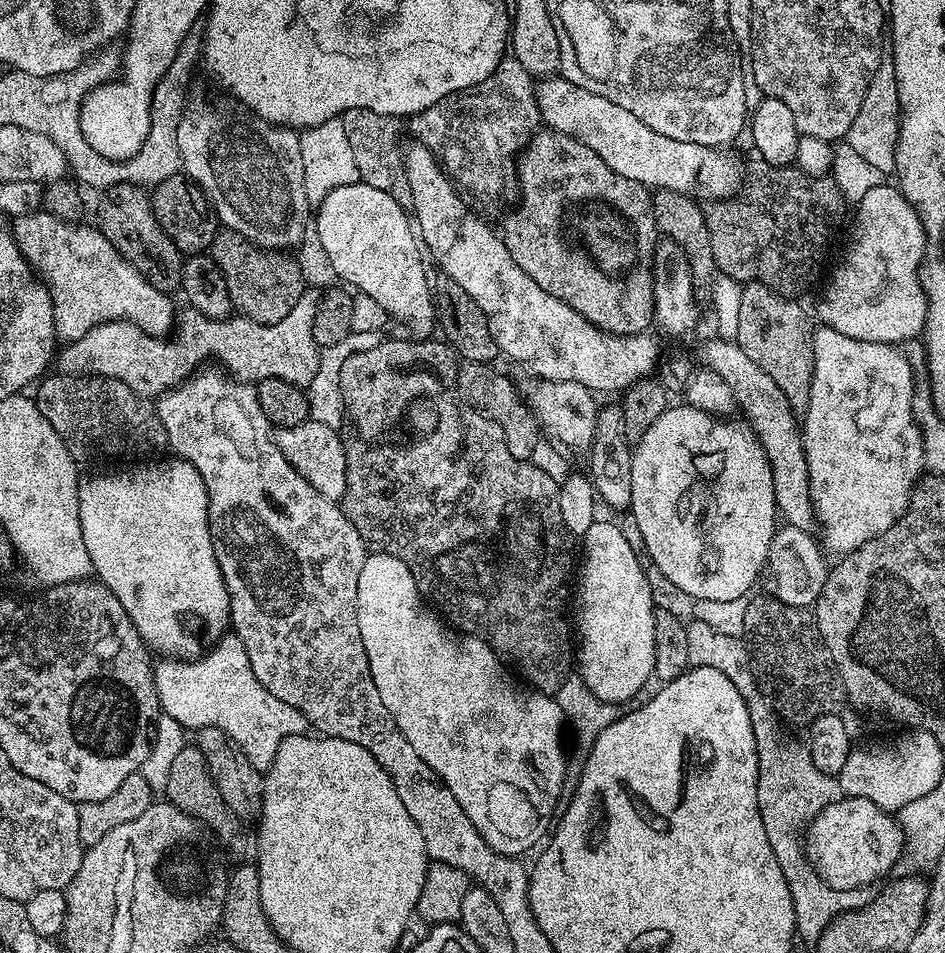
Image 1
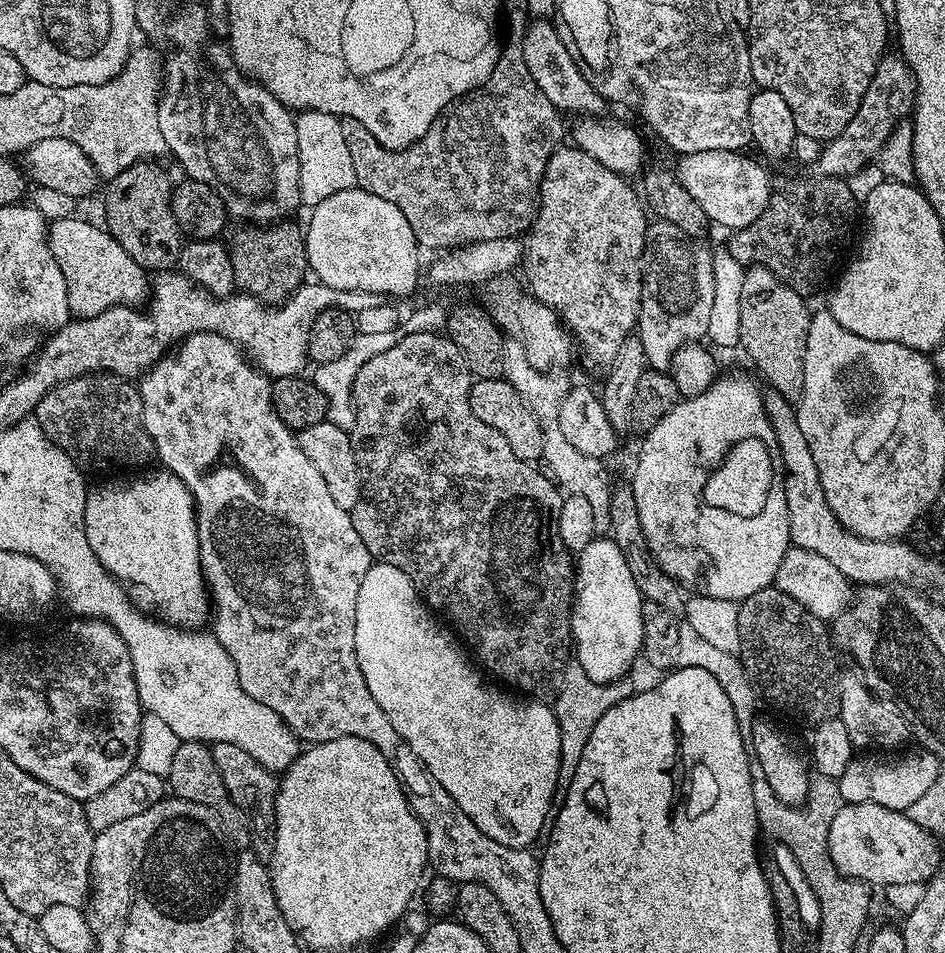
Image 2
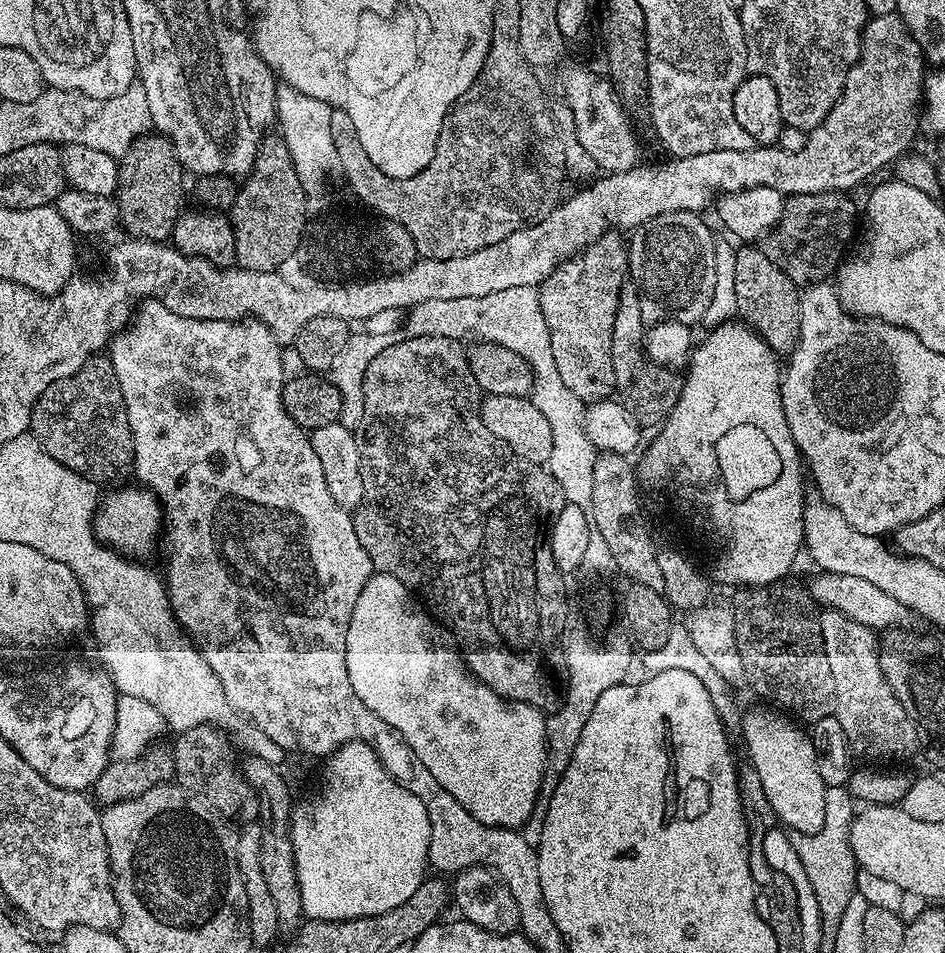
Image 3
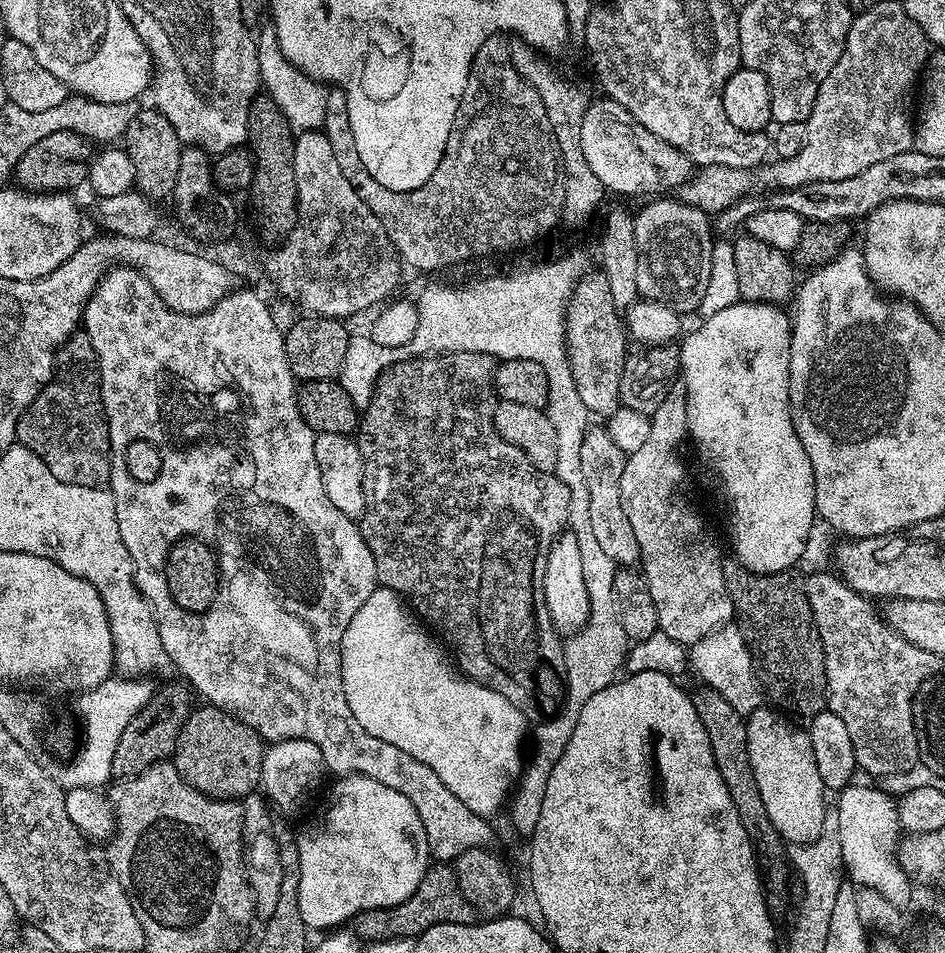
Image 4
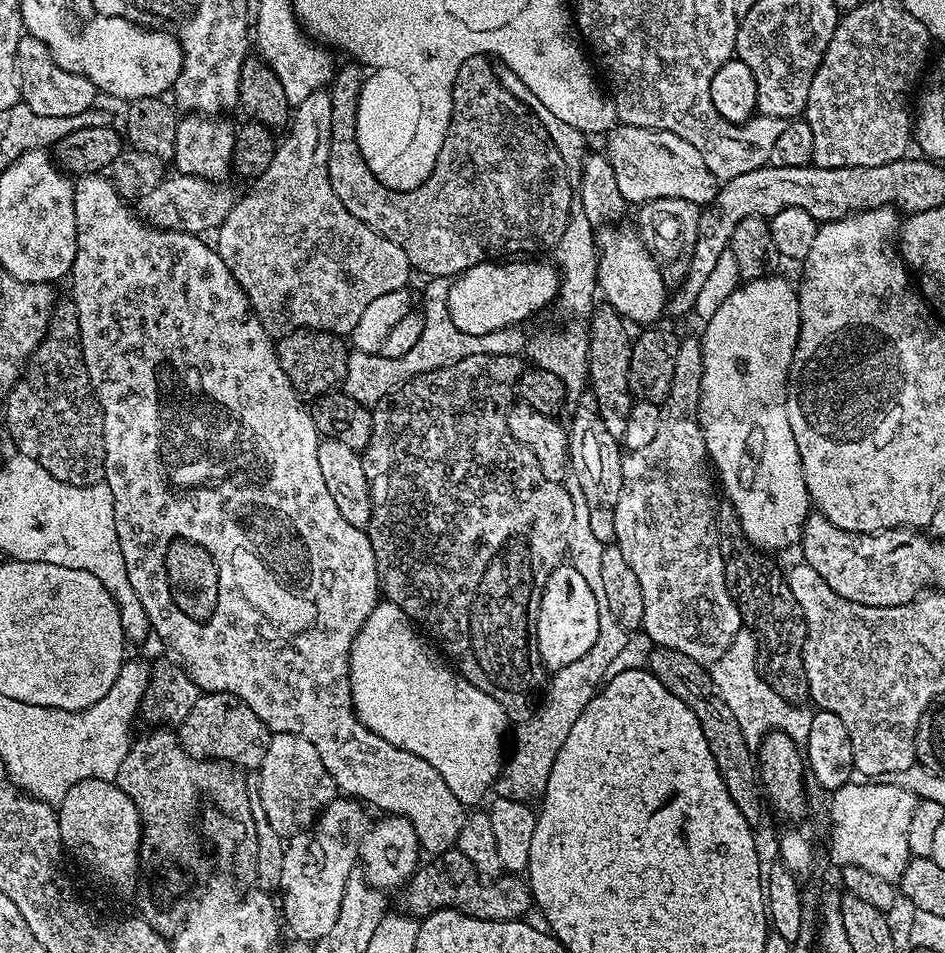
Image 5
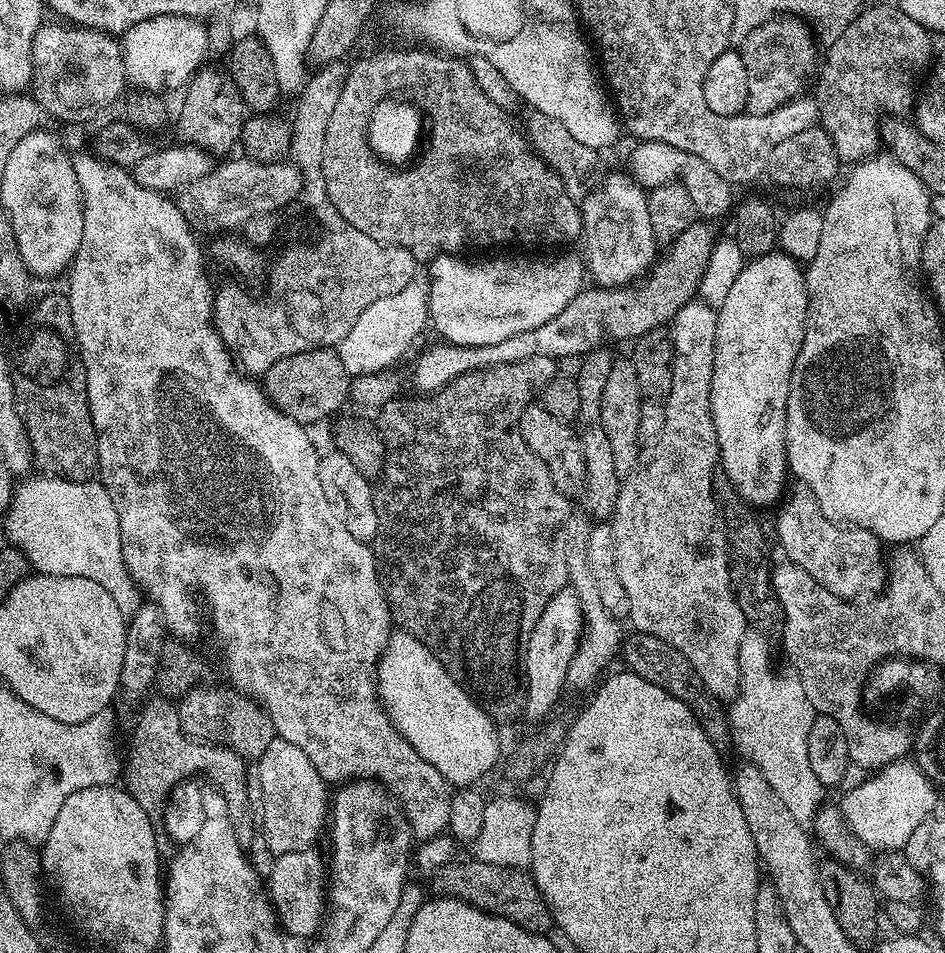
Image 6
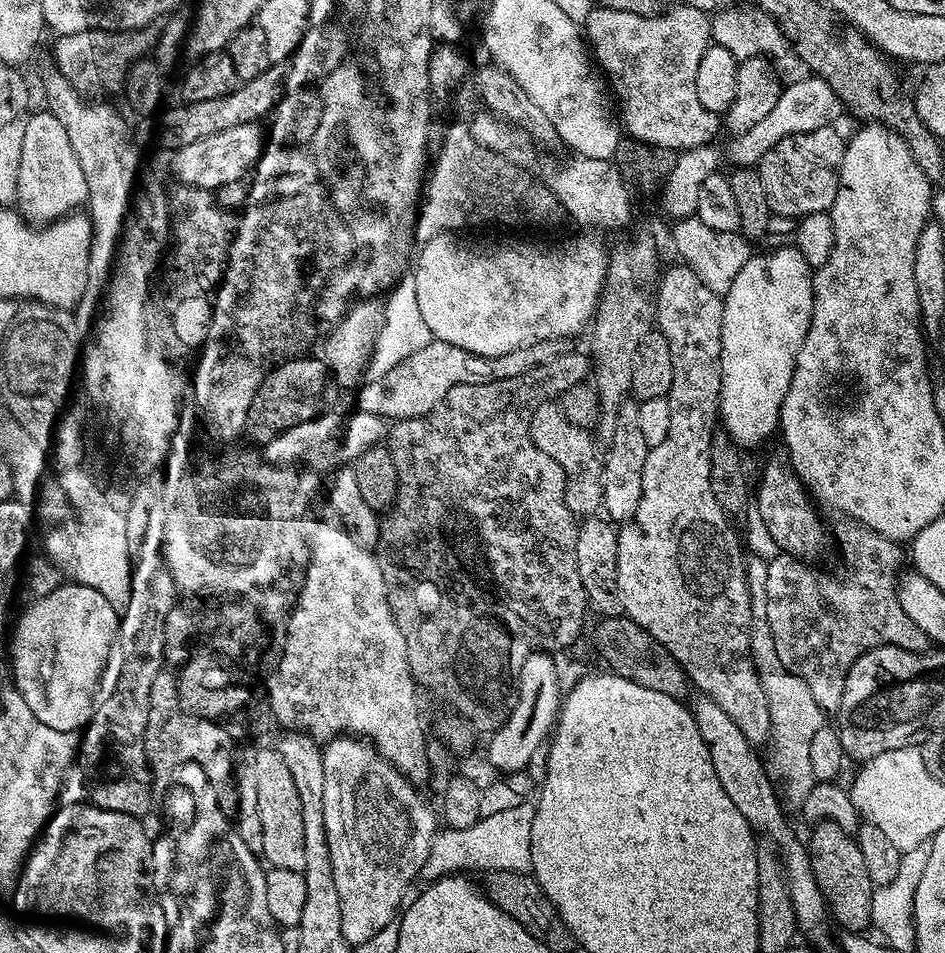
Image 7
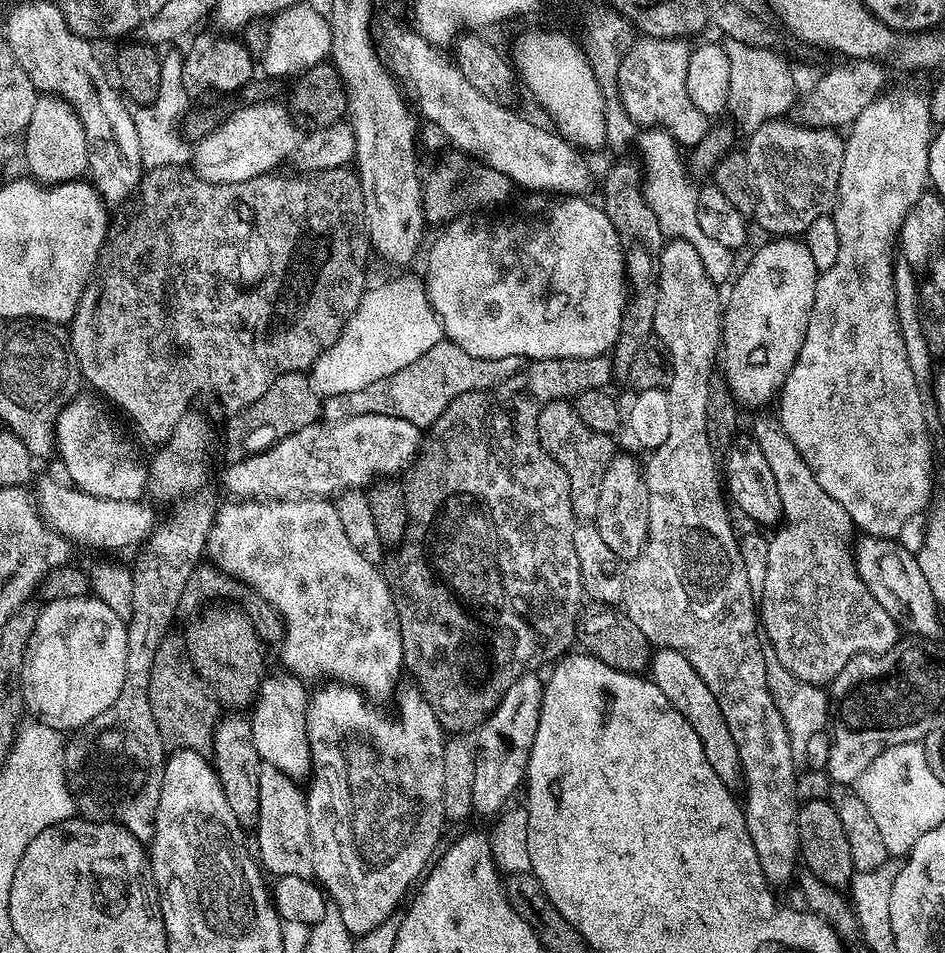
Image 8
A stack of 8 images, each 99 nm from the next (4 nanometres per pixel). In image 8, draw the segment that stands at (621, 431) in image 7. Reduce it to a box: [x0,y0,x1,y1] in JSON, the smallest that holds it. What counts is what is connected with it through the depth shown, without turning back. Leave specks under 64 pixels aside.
[594,454,649,562]

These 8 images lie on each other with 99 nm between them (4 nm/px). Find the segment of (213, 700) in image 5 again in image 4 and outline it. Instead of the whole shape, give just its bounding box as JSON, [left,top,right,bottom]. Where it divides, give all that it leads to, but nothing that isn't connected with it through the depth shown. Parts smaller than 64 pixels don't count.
[174,706,266,801]

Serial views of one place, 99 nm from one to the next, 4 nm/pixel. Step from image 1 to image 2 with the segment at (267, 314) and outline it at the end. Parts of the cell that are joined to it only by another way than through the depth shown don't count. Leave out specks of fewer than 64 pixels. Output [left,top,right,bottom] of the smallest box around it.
[226,222,310,306]

